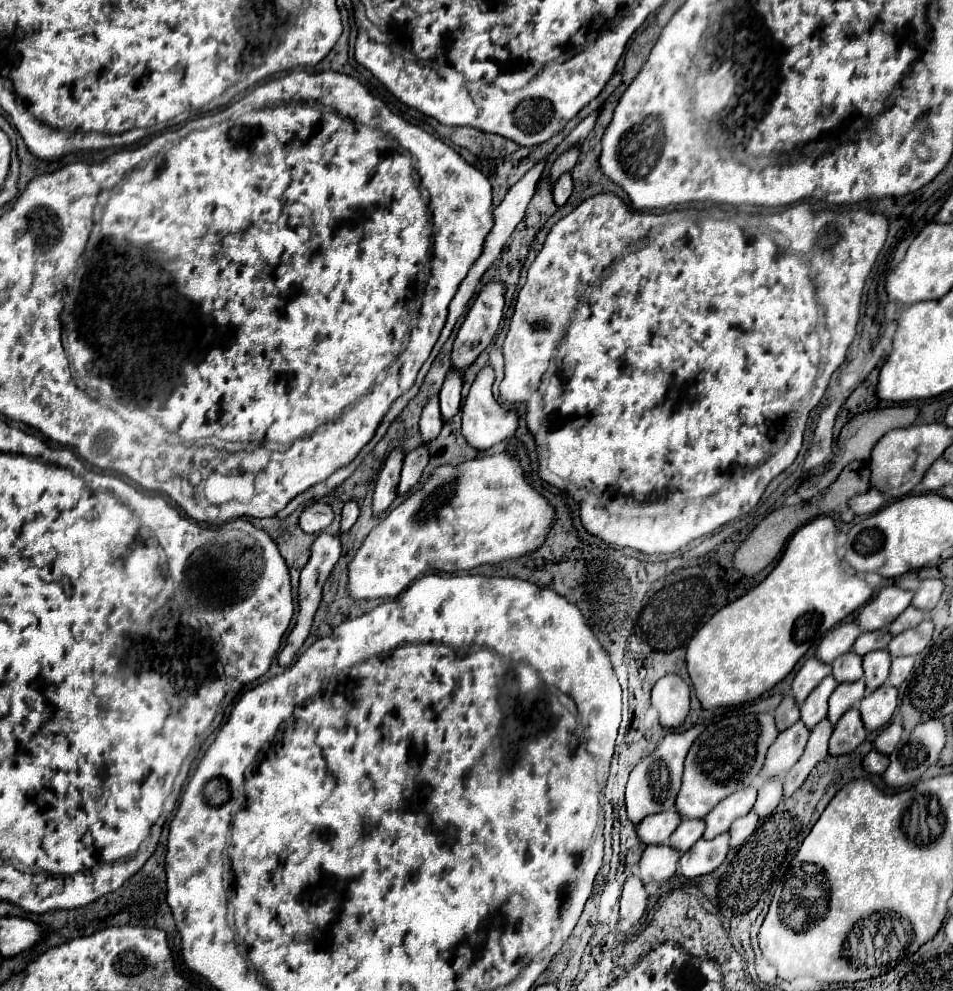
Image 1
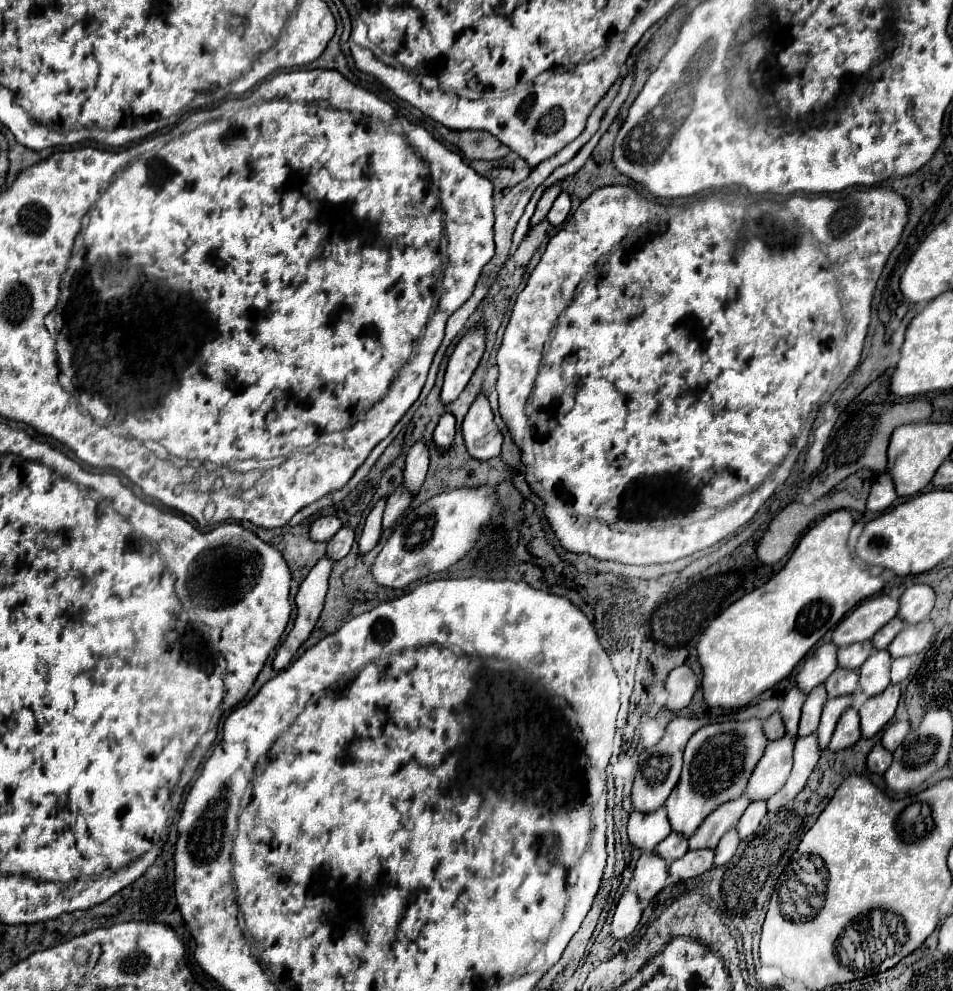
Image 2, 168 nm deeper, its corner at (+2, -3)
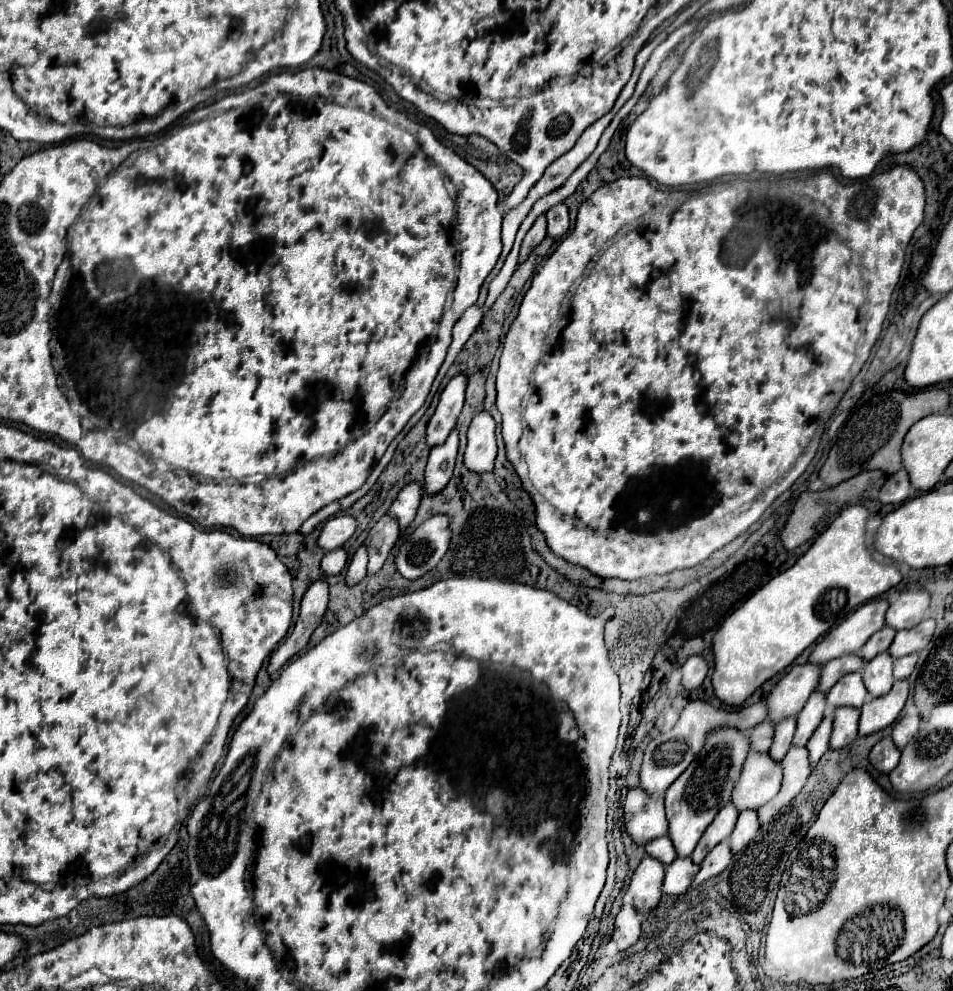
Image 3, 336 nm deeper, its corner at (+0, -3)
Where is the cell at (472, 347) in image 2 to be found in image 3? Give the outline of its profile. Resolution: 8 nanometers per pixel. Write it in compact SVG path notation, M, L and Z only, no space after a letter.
M457 374L443 390L439 406L427 424L425 440L427 440L429 448L443 444L447 440L447 436L451 434L451 430L455 428L457 416L465 402L465 386L467 386L467 378L463 378L463 374Z

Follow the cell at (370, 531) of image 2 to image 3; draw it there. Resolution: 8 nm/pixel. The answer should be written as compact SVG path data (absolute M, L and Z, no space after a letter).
M361 546L361 548L355 552L355 556L353 556L353 560L351 560L349 568L347 568L345 582L347 582L347 586L355 586L355 584L361 582L365 576L367 576L367 550L365 550L365 546Z

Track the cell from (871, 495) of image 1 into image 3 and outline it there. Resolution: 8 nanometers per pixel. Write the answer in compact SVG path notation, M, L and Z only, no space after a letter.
M903 468L903 470L899 470L887 478L887 482L883 484L883 488L879 492L879 502L901 504L909 498L909 492L911 492L911 482L909 482L907 470Z

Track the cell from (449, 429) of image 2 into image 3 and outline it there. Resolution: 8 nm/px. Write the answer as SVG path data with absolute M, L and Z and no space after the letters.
M453 430L443 446L435 446L431 450L431 456L429 456L429 462L425 468L423 494L435 496L447 486L447 482L451 480L451 474L453 474L457 446L459 446L459 436L457 436L457 430Z

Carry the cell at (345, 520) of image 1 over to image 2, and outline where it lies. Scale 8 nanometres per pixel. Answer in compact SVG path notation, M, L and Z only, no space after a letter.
M343 526L343 528L327 542L327 556L333 558L333 560L341 560L341 558L351 550L353 536L355 536L355 532L353 532L351 528Z

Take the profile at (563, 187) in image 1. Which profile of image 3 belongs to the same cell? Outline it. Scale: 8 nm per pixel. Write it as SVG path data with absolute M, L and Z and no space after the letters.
M559 204L559 206L555 206L555 210L547 212L547 236L549 238L561 238L567 234L567 230L569 230L567 206Z

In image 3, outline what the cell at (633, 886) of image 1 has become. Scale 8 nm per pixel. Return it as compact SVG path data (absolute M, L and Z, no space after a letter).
M625 904L615 918L613 940L619 946L619 950L627 950L639 940L639 934L641 934L641 922L637 910L631 904Z

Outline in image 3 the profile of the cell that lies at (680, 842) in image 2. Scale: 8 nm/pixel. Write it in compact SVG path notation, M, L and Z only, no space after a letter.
M661 836L661 838L655 838L655 840L647 842L645 844L645 852L649 856L657 858L659 862L663 862L665 866L669 866L677 858L677 854L675 854L675 850L671 846L671 840L667 836Z

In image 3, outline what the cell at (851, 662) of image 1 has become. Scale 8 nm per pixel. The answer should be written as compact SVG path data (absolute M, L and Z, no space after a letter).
M851 672L843 676L827 694L827 702L831 708L835 706L855 706L861 708L867 698L867 688L863 684L863 672Z

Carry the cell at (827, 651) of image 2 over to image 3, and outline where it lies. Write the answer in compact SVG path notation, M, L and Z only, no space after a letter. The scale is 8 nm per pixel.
M797 664L773 686L765 698L771 724L801 712L807 698L815 690L815 682L819 682L819 668L821 666L815 664Z

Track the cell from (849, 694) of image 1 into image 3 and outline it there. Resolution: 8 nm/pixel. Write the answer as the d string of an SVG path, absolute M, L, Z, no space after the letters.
M827 714L823 718L823 722L819 724L819 728L813 732L813 738L807 742L811 766L817 766L817 762L821 760L821 756L829 750L829 734L831 734L831 714Z

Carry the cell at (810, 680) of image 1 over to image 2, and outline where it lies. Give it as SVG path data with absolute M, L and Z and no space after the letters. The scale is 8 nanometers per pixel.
M793 686L785 700L783 700L783 706L779 708L781 716L783 716L783 722L785 722L785 728L787 728L787 734L791 736L797 736L797 726L799 726L799 716L801 716L801 706L805 702L805 694L801 688Z

